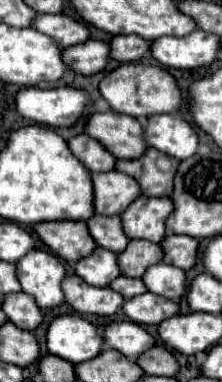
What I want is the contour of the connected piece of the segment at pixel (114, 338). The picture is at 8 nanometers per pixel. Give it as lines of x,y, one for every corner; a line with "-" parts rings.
133,321
107,325
103,337
111,349
121,351
123,355
127,355
127,359
137,359
139,355
143,355
143,351
149,351
151,347
157,345
155,337

